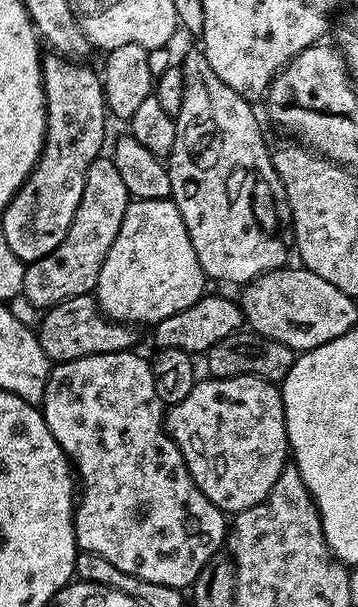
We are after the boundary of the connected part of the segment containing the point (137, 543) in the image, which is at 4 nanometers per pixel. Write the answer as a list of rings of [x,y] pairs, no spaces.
[[[133,350],[100,353],[53,364],[40,410],[80,480],[80,498],[74,513],[74,536],[79,548],[112,561],[116,569],[124,569],[132,577],[186,589],[225,544],[228,519],[191,477],[180,449],[164,426],[164,405],[156,397],[150,363],[134,354]]]

